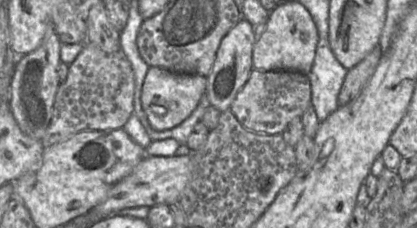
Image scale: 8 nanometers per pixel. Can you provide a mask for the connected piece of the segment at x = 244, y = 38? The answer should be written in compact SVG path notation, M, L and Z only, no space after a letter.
M244 18L222 39L211 72L206 77L206 94L210 105L220 112L230 109L238 92L246 84L253 70L252 54L255 42L253 26Z

